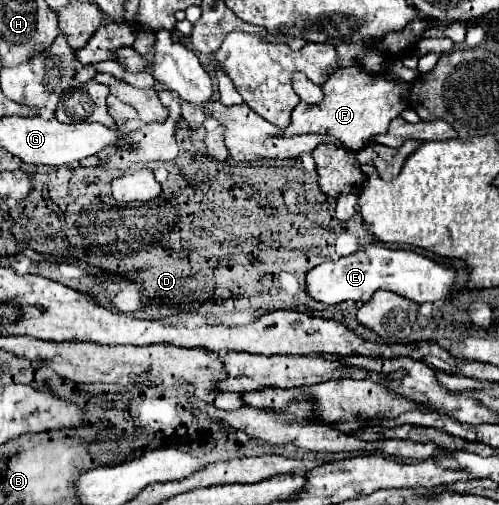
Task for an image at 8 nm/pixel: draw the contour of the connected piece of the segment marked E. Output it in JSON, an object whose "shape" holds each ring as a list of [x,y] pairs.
{"shape":[[[365,245],[359,251],[341,257],[339,261],[327,261],[317,265],[307,275],[307,293],[321,303],[335,305],[341,301],[369,301],[375,291],[385,289],[403,295],[415,303],[435,303],[451,299],[457,269],[437,263],[411,249],[389,249],[383,245]]]}

